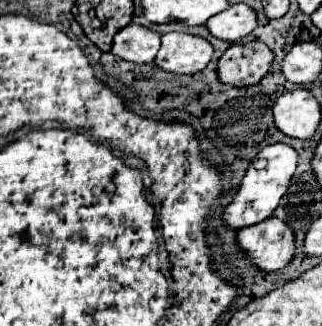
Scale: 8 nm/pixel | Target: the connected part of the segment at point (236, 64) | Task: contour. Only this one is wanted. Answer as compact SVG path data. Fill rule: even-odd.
M261 43L231 45L217 63L217 77L225 85L249 87L257 85L269 71L273 61L273 51Z

